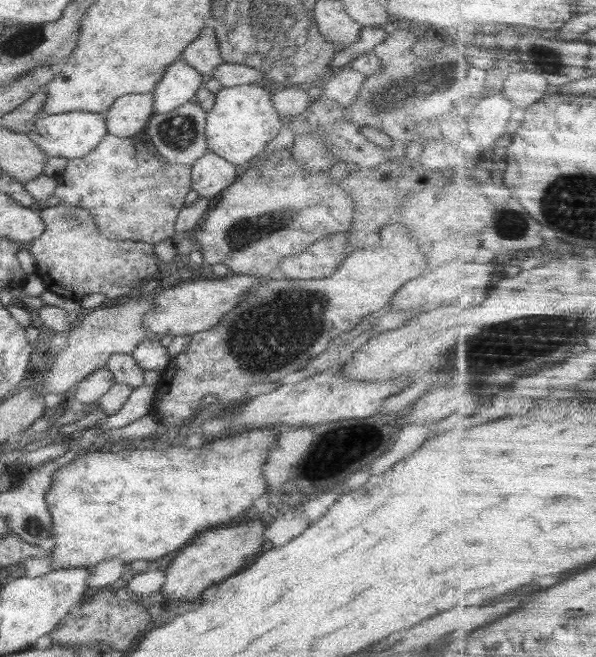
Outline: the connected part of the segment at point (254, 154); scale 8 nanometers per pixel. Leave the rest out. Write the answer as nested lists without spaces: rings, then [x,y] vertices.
[[[267,84],[222,87],[216,93],[214,107],[206,115],[206,145],[213,154],[226,159],[236,168],[245,162],[254,163],[263,156],[264,148],[277,136],[282,125]]]

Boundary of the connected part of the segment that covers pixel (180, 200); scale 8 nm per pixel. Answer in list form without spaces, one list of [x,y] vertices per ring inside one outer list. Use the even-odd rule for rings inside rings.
[[[106,133],[88,156],[68,159],[66,170],[55,177],[55,182],[53,196],[60,200],[59,204],[84,208],[104,238],[155,246],[162,240],[176,240],[178,212],[185,206],[186,194],[191,190],[191,166],[168,162],[144,135],[120,138]]]

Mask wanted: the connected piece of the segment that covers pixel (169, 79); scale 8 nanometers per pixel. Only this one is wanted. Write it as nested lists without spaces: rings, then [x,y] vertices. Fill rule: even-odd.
[[[182,59],[170,63],[151,92],[154,100],[153,114],[166,114],[194,100],[196,91],[203,86],[204,81],[204,76]]]

